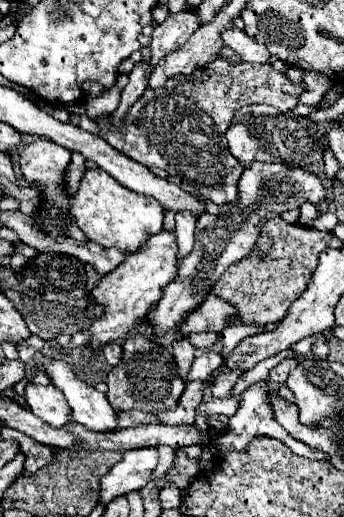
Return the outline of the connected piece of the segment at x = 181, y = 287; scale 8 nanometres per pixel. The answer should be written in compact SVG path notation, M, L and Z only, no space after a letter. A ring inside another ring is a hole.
M252 162L238 180L240 206L232 206L230 212L220 216L202 214L202 218L198 218L198 226L194 234L194 250L182 258L182 264L178 268L178 278L174 278L164 288L158 306L148 314L148 320L154 326L154 332L158 334L158 342L166 346L182 336L176 330L176 324L182 322L182 318L204 300L204 296L212 290L216 280L220 280L220 276L230 264L248 258L268 218L282 216L286 210L292 208L300 208L300 204L304 204L306 200L316 204L324 198L326 192L316 174L306 172L302 168L290 168L286 164Z

